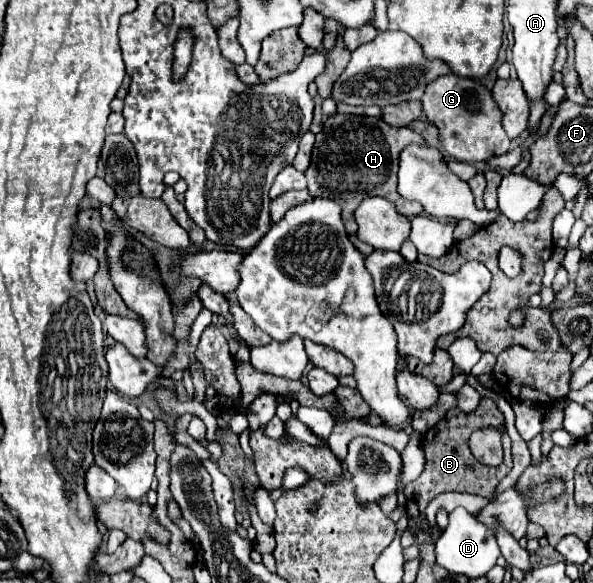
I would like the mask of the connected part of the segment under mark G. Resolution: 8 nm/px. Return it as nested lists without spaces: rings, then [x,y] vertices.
[[[449,73],[429,83],[429,87],[425,87],[425,95],[421,97],[421,103],[427,119],[431,119],[431,123],[439,127],[443,153],[449,155],[451,159],[465,163],[479,163],[509,151],[509,137],[501,123],[503,115],[493,103],[491,91],[487,91],[477,81]]]

